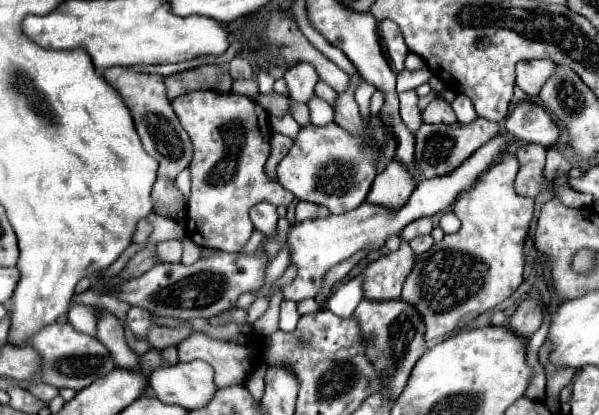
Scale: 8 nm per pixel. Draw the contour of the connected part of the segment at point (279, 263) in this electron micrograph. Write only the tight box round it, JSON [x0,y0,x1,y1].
[266,244,290,286]

